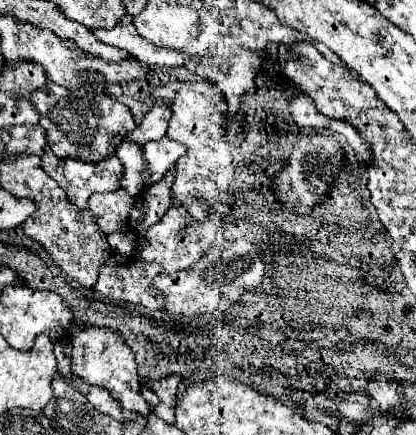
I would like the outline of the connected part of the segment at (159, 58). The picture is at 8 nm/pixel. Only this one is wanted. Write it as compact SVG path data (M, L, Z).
M132 22L120 24L112 30L92 30L96 38L104 44L116 46L120 50L126 50L130 56L136 56L138 60L154 66L180 66L184 64L184 54L168 48L156 48L152 42L142 38Z

